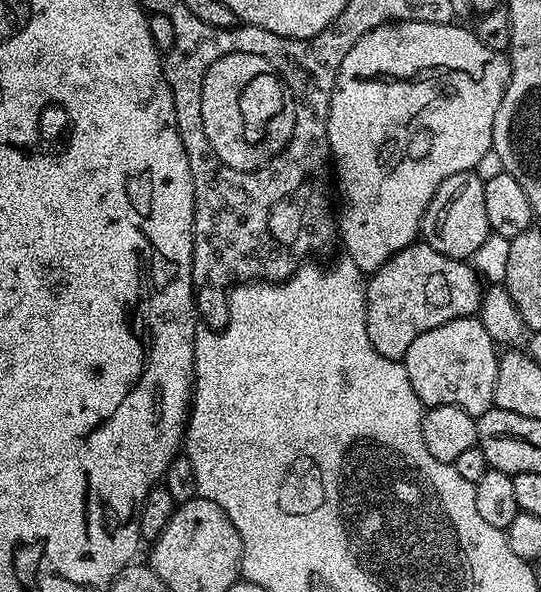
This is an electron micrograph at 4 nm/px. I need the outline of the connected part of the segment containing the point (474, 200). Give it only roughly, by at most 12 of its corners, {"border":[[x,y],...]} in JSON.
{"border":[[451,175],[421,220],[424,244],[457,261],[491,235],[486,178]]}

